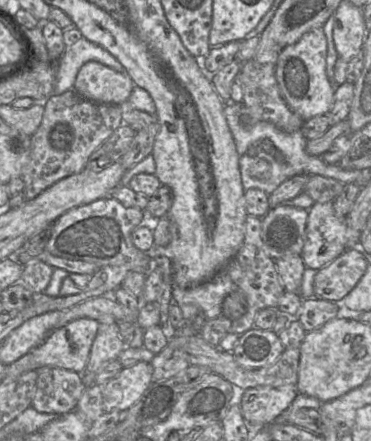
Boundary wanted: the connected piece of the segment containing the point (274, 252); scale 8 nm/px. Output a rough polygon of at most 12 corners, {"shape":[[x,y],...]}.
{"shape":[[279,205],[261,219],[271,259],[301,255],[308,210]]}

